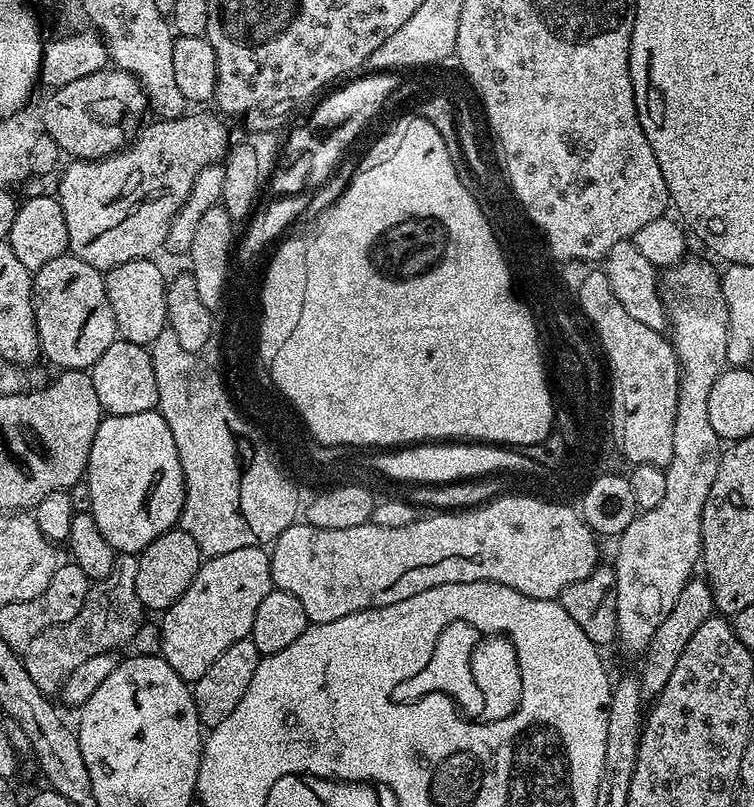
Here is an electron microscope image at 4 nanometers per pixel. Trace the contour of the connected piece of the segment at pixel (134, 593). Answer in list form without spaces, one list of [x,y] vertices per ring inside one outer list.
[[[132,554],[117,555],[114,570],[110,570],[106,578],[95,581],[89,587],[82,610],[78,610],[78,614],[74,614],[68,624],[50,626],[42,630],[42,634],[38,634],[34,642],[30,642],[28,649],[22,653],[26,674],[34,678],[34,682],[44,693],[59,693],[66,678],[74,674],[74,670],[78,670],[78,666],[86,662],[86,658],[94,658],[94,654],[103,652],[116,652],[123,644],[128,644],[135,638],[146,615],[144,604],[138,598],[137,582],[137,557]]]

